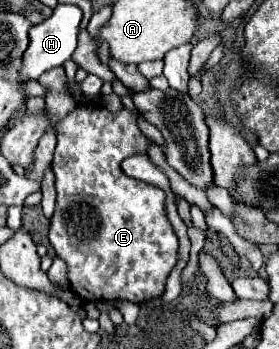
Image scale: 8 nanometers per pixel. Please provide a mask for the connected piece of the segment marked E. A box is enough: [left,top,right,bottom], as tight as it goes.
[49,105,179,303]

